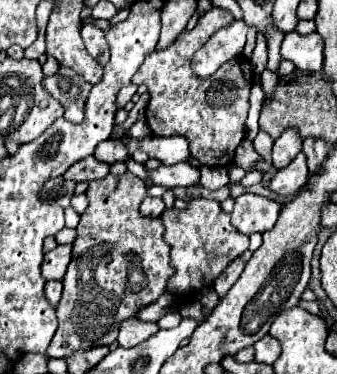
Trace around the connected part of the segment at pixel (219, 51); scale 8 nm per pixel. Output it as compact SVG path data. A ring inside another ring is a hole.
M234 20L230 26L220 28L208 42L197 50L191 60L191 68L201 78L214 74L224 62L242 54L246 44L248 26L242 20Z

